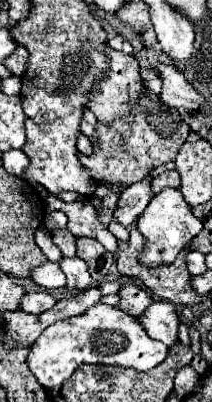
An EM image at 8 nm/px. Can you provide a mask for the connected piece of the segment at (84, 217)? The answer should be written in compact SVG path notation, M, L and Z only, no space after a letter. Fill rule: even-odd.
M49 195L45 199L45 207L47 211L59 209L67 215L69 223L67 229L75 235L75 237L91 237L97 239L107 251L117 253L119 251L119 241L115 239L115 235L109 233L109 229L99 221L97 209L91 205L91 201L75 201L75 203L63 203L61 199L57 199L55 195Z

